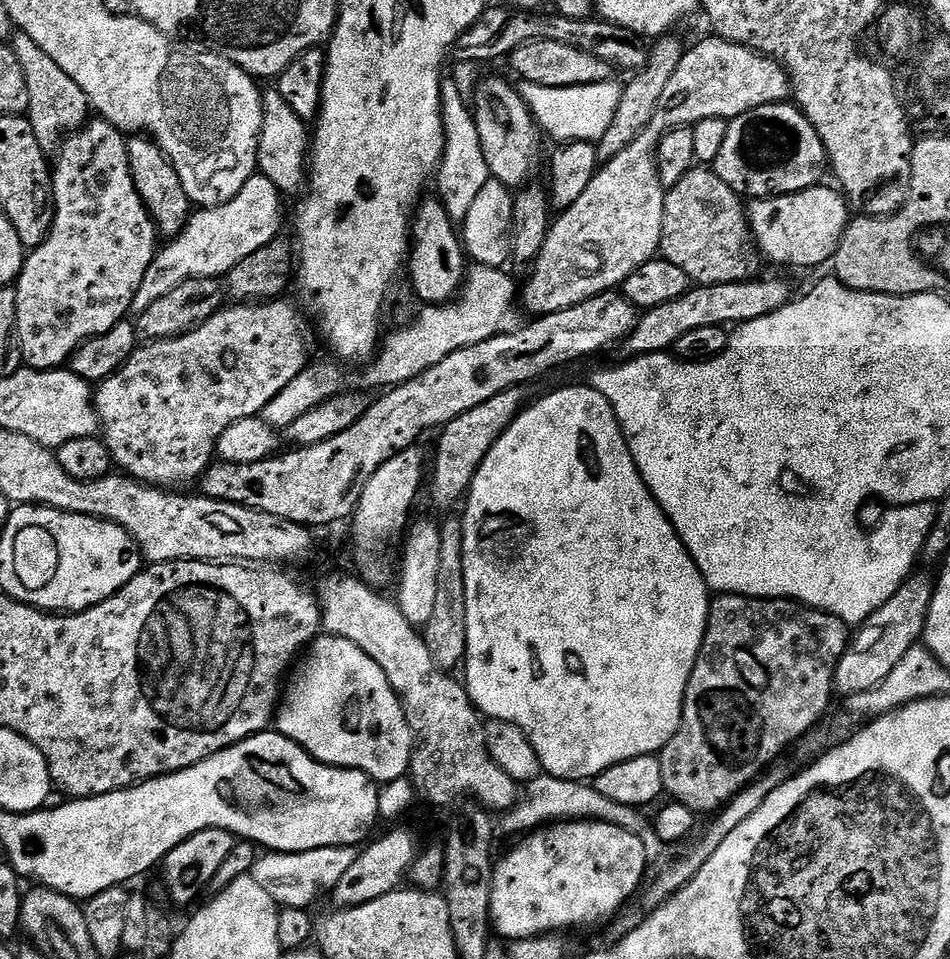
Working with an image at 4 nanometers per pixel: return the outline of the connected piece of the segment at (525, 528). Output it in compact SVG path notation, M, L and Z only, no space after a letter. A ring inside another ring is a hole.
M585 386L560 388L542 397L537 404L529 403L502 438L494 442L490 454L486 454L478 474L472 479L463 508L462 562L466 574L468 655L464 658L462 673L472 703L485 717L517 724L530 738L541 769L549 776L591 781L618 762L663 750L684 717L684 695L708 629L708 611L712 609L713 597L676 527L646 486L608 399L598 389Z

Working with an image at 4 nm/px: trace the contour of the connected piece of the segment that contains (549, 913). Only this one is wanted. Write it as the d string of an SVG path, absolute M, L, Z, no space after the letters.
M599 818L595 820L570 820L567 822L557 822L551 826L545 826L539 830L533 831L531 834L525 835L523 837L524 840L520 845L517 846L516 849L513 850L509 856L499 857L498 863L496 864L496 873L494 874L494 882L492 883L492 927L495 929L497 933L500 932L505 936L503 939L508 942L513 942L516 940L521 940L522 938L530 938L531 936L545 936L548 932L555 932L557 934L563 933L565 930L572 930L568 928L584 928L587 924L600 924L603 920L608 920L612 915L615 914L616 911L619 910L620 907L623 906L624 903L627 902L628 899L631 898L632 895L635 894L636 891L640 888L640 883L644 880L644 871L648 868L648 852L650 852L649 845L644 843L643 835L637 834L631 828L623 828L622 826L618 826L617 824L607 824L605 820L601 820Z

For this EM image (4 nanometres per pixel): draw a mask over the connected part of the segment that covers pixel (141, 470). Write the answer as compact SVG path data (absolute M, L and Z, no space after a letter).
M277 298L267 302L236 302L231 306L221 308L209 320L181 336L141 343L132 357L113 376L107 376L99 381L94 392L94 403L102 423L102 439L108 445L113 465L127 473L133 480L153 486L176 486L172 484L199 481L214 463L214 457L217 455L216 444L222 438L222 434L226 434L226 430L230 430L230 426L234 426L234 422L242 418L261 415L264 407L274 402L274 398L278 398L278 394L282 394L282 390L286 390L286 386L290 386L290 382L294 382L294 378L298 378L302 370L310 367L310 361L313 359L311 356L314 324L300 313L298 305L291 304L288 298Z

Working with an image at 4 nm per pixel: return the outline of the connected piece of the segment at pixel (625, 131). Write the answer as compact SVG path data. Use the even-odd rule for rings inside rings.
M676 34L659 37L651 45L648 64L631 77L633 80L628 85L626 83L623 85L618 110L614 114L614 122L606 126L606 134L602 134L602 138L598 141L601 161L613 160L618 154L622 154L622 150L626 150L626 146L630 146L630 142L634 142L634 138L638 138L638 134L646 130L650 118L654 118L658 110L658 102L665 93L674 70L678 70L678 62L682 62L685 51L686 44L683 44Z

